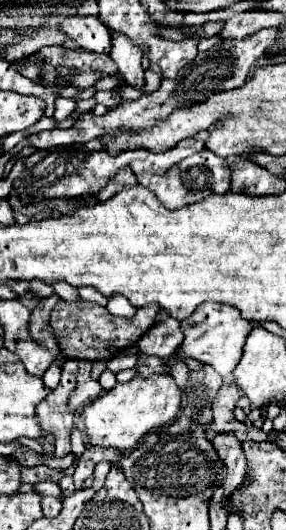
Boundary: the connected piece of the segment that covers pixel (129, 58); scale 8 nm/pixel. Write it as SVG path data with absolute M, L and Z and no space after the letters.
M112 33L112 51L110 57L118 65L118 73L124 77L124 81L136 89L144 89L144 71L140 65L142 51L136 45L130 45L126 37L120 33Z

